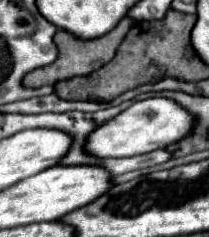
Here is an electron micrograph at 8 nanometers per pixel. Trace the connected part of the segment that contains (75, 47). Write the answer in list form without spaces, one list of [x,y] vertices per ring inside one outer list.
[[[124,17],[118,27],[114,27],[114,31],[106,33],[104,37],[98,37],[98,39],[80,39],[80,37],[74,37],[70,35],[68,31],[60,29],[54,37],[54,43],[58,45],[58,59],[52,63],[52,65],[46,65],[46,67],[40,67],[40,69],[34,69],[30,71],[26,77],[24,77],[24,87],[42,87],[42,85],[54,85],[56,81],[62,81],[62,79],[70,79],[70,77],[76,77],[76,75],[90,75],[92,71],[100,69],[102,65],[106,65],[114,55],[116,55],[116,49],[118,45],[122,43],[122,39],[126,37],[126,33],[130,31],[130,27],[134,25],[134,19],[132,17]]]

